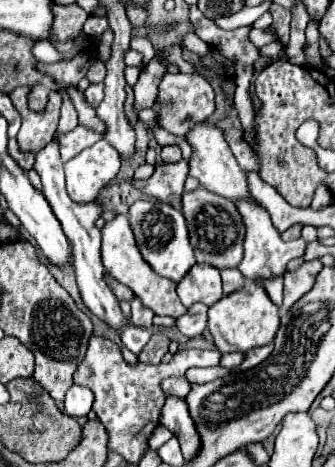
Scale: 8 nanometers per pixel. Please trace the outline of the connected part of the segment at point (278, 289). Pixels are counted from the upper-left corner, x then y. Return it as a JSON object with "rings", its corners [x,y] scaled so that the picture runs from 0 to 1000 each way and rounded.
{"rings":[[[842,589],[806,593],[806,597],[770,597],[764,606],[776,606],[776,610],[794,619],[800,636],[806,636],[830,657],[842,653]]]}

